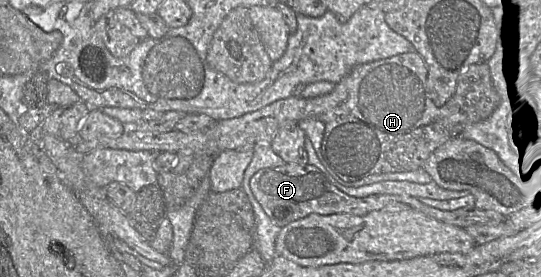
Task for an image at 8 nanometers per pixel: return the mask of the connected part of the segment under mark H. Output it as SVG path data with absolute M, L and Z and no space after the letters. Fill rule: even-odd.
M414 50L355 66L328 94L314 98L292 95L241 117L216 121L199 132L140 133L127 128L118 137L76 139L71 143L80 154L97 148L114 148L216 157L226 150L253 150L258 142L271 143L280 129L310 118L325 124L322 156L329 168L341 182L356 181L374 174L422 168L436 148L459 136L467 124L487 119L498 101L487 63L476 63L459 75L452 97L443 106L436 106L427 92L426 64Z

